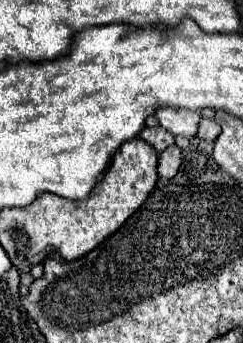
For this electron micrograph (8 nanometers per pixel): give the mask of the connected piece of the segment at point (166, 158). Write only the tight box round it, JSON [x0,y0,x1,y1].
[158,145,182,179]

